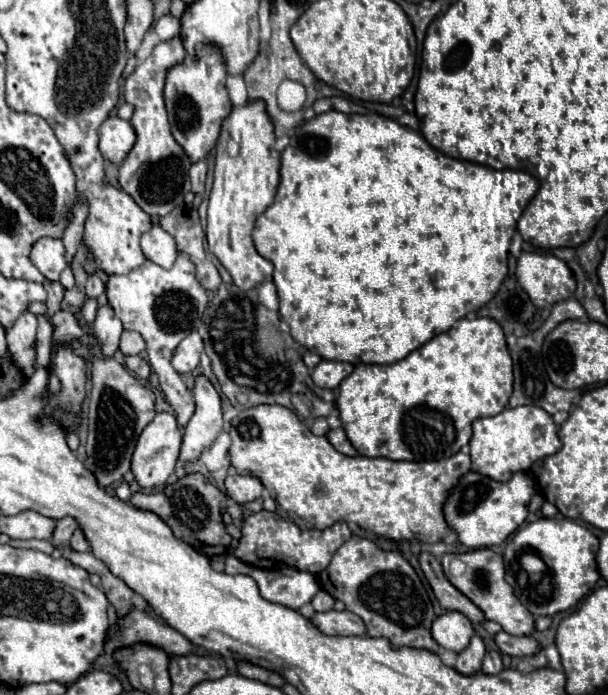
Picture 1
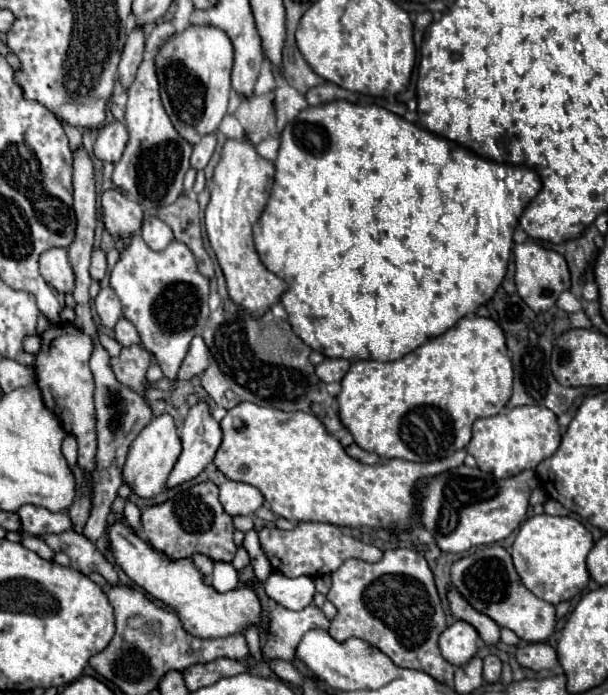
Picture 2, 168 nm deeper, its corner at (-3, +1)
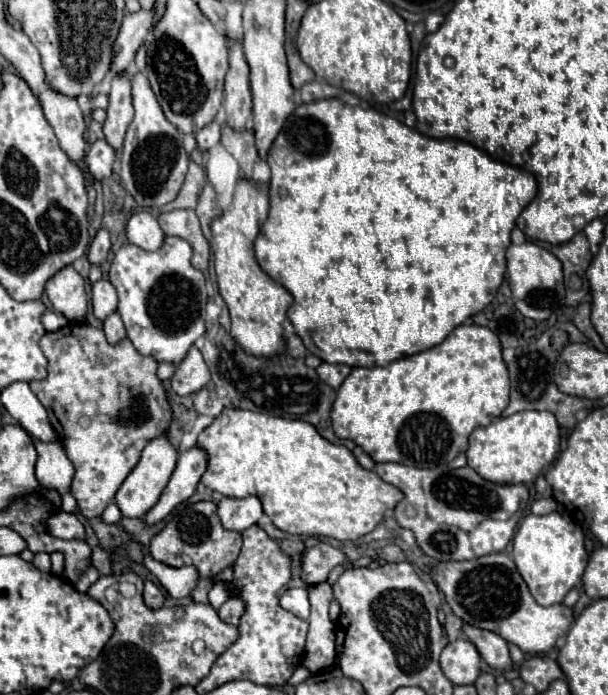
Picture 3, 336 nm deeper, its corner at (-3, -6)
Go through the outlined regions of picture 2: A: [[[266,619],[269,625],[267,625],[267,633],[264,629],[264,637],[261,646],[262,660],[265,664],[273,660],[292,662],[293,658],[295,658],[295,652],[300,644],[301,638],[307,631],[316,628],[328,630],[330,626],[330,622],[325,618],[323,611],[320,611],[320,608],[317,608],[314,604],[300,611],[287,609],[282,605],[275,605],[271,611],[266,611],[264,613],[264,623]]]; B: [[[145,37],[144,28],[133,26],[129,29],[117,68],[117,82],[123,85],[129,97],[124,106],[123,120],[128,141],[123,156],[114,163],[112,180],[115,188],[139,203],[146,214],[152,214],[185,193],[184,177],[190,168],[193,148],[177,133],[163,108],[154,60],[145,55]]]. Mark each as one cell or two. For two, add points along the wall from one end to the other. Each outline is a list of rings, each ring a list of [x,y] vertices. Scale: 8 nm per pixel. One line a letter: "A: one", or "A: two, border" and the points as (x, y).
A: one
B: two, border (146, 58), (138, 65), (128, 90)

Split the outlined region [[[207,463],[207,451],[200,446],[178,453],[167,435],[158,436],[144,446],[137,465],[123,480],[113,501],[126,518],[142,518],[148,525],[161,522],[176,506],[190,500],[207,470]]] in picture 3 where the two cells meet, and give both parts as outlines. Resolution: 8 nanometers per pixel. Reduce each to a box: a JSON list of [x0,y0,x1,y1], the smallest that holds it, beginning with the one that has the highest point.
[[113,435,178,518],[142,445,207,525]]

